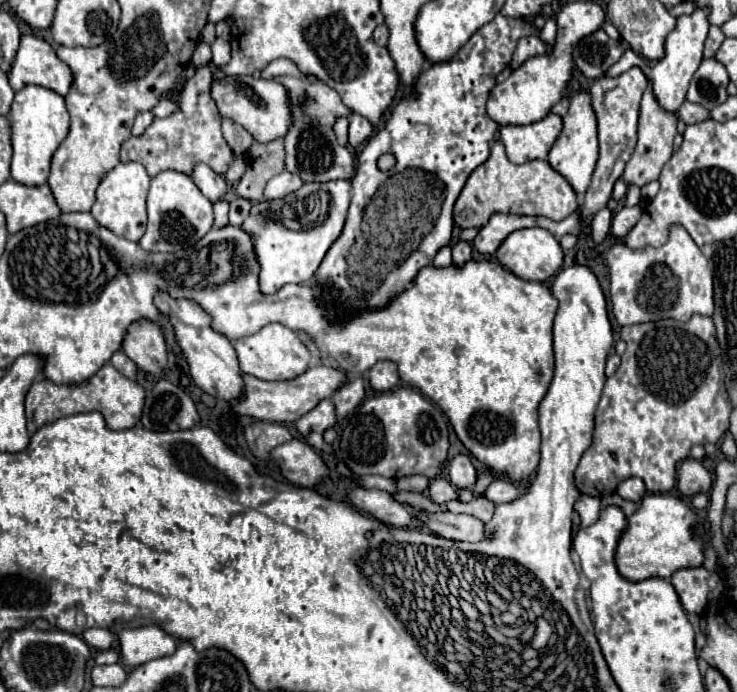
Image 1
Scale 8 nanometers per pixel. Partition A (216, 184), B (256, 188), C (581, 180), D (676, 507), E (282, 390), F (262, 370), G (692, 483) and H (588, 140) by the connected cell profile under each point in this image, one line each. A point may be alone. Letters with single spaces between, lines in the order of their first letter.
A
B
C H
D
E
F
G

